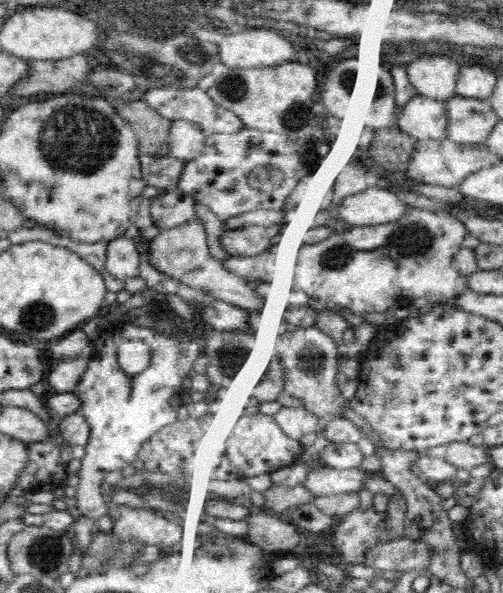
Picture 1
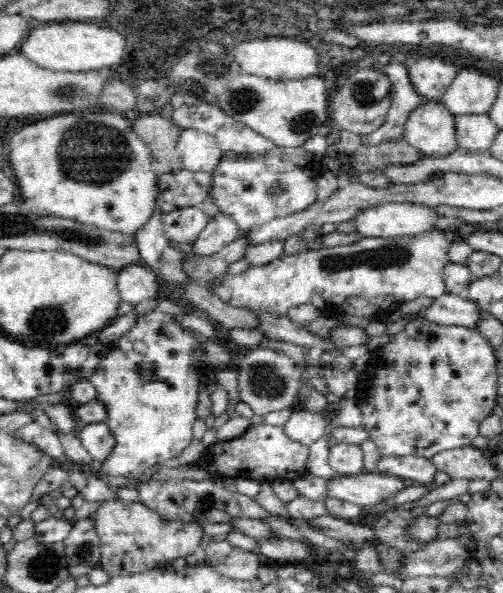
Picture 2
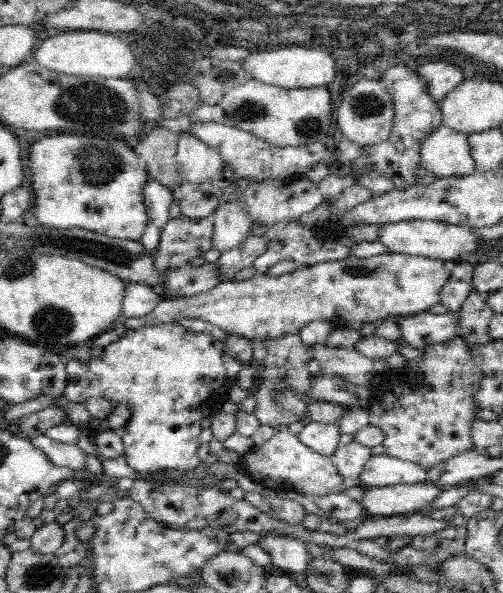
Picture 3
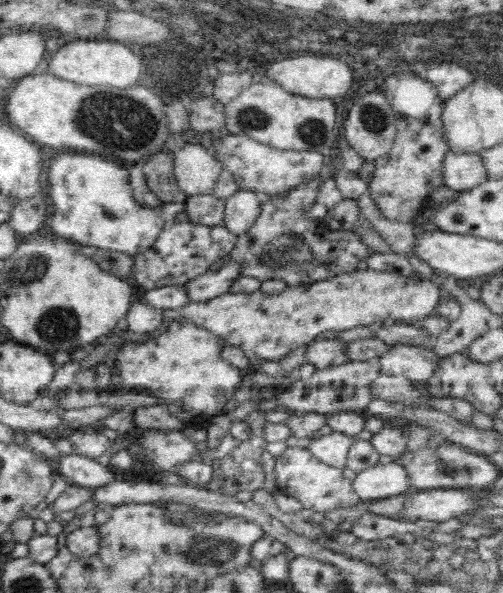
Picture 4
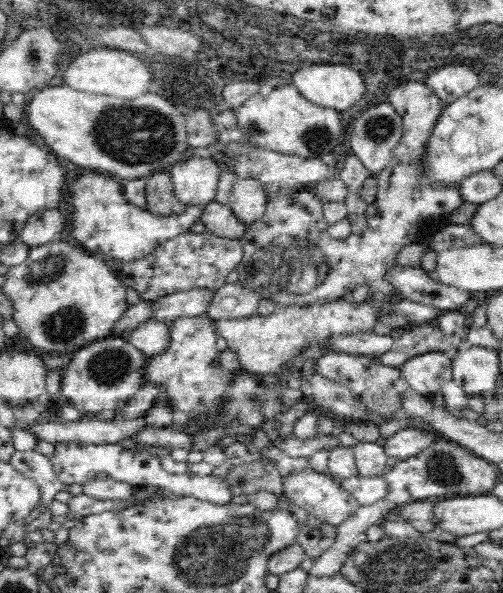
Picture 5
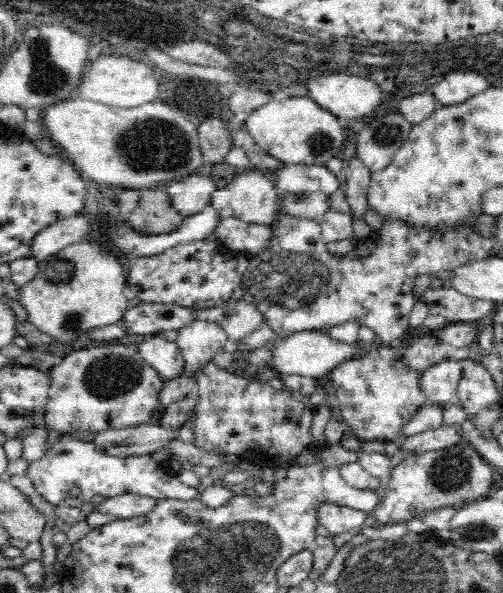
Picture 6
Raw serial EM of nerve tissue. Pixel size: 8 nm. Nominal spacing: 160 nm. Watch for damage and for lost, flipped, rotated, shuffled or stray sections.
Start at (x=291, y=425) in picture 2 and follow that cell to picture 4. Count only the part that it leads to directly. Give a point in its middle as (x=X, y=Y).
(x=333, y=449)

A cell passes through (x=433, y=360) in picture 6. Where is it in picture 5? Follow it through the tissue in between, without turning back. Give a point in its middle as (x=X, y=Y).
(x=416, y=341)

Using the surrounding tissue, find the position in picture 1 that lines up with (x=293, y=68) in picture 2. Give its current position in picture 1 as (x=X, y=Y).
(x=285, y=65)

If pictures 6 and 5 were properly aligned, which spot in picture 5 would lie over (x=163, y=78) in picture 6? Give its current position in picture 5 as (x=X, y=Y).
(x=163, y=78)

